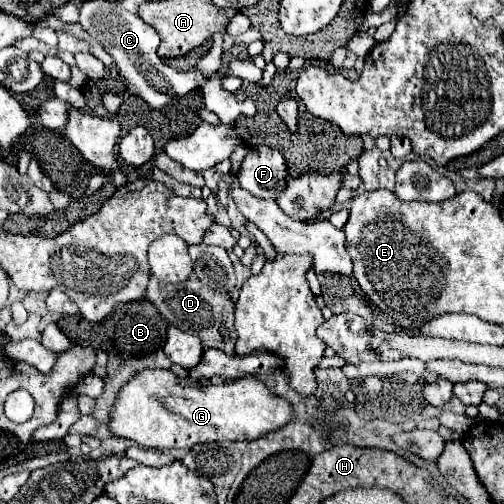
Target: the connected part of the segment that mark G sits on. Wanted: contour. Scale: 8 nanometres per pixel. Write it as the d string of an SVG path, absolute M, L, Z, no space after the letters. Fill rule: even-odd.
M144 370L120 390L112 408L110 430L116 436L138 442L142 448L164 452L208 442L250 442L284 428L292 416L292 404L272 394L254 376L220 386L202 386L190 378L178 378L170 370Z

